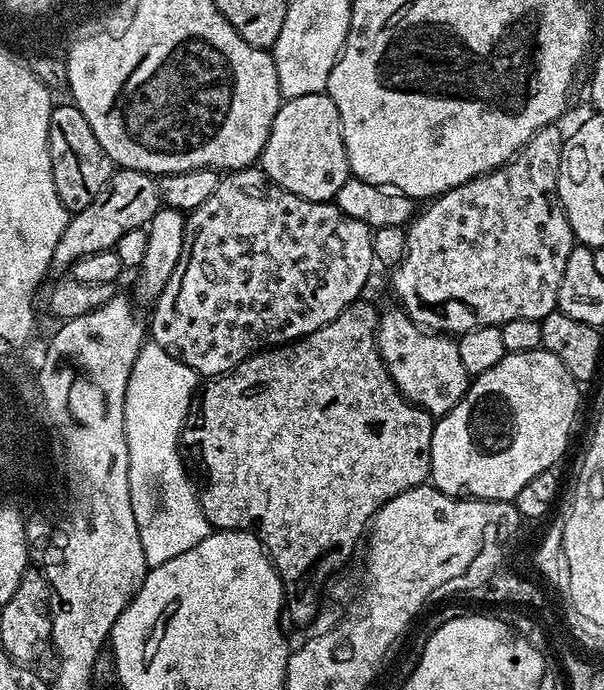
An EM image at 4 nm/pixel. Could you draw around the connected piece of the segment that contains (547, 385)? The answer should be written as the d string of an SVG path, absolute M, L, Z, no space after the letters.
M542 347L526 350L525 352L505 354L502 362L498 362L498 366L490 366L490 370L486 370L486 374L475 377L469 383L463 398L445 416L439 417L433 423L432 445L430 446L430 458L432 459L431 483L438 490L445 492L447 496L474 500L515 501L516 495L522 490L522 486L526 486L526 482L530 482L530 478L542 474L548 468L556 468L559 465L559 460L563 458L564 451L568 448L568 439L572 436L572 427L576 424L576 411L580 408L580 388L581 385L570 374L570 370L566 370L566 366L562 366L562 362L558 362L558 358L554 358L554 354L550 354Z

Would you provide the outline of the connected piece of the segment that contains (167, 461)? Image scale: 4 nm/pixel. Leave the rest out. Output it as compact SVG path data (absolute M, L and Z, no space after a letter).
M145 343L130 370L130 382L126 386L124 429L130 454L130 502L142 538L142 554L146 554L149 568L157 568L162 562L170 562L170 558L178 558L178 554L186 554L186 550L198 546L210 531L197 489L192 489L180 461L180 433L197 391L198 373L193 368L178 358L170 358L162 346Z

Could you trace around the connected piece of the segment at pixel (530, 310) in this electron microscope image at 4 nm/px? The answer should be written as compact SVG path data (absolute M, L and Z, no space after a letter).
M559 123L542 126L525 144L520 147L519 152L512 157L508 163L493 172L482 174L470 182L460 184L448 192L435 197L427 205L428 209L417 211L414 219L407 225L406 250L402 262L391 269L392 292L397 296L399 307L404 313L421 328L437 334L459 334L466 330L474 330L478 326L501 326L515 319L534 319L542 321L546 314L557 311L558 290L562 286L562 274L566 271L566 258L570 258L570 250L574 247L572 227L568 221L568 215L558 194L558 174L562 166L562 150L566 132L560 129Z

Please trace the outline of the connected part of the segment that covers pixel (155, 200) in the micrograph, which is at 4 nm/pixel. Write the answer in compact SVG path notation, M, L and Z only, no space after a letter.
M129 168L113 171L106 186L102 186L98 198L94 198L94 202L90 202L86 210L71 213L66 230L62 230L62 238L58 238L58 246L54 246L52 268L68 270L90 254L115 249L118 238L126 234L126 225L132 224L135 228L145 227L148 219L160 207L160 185L155 175Z

